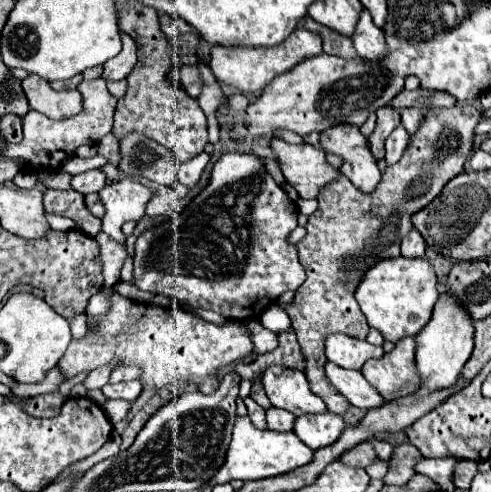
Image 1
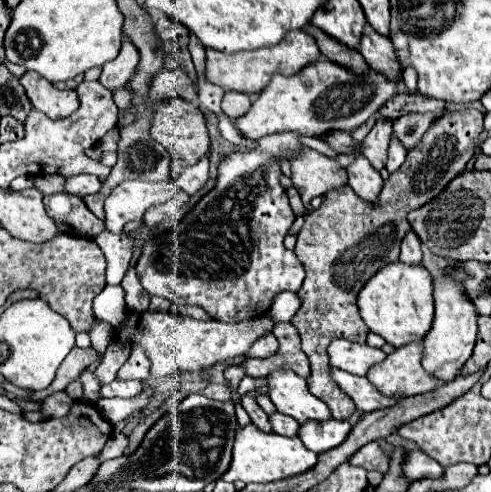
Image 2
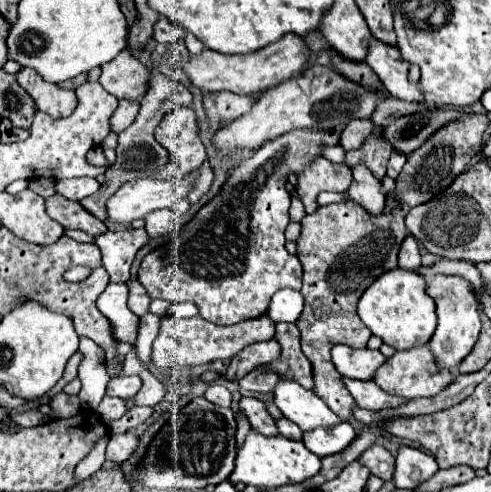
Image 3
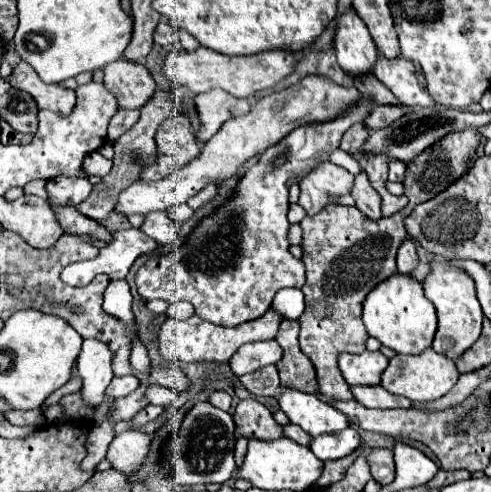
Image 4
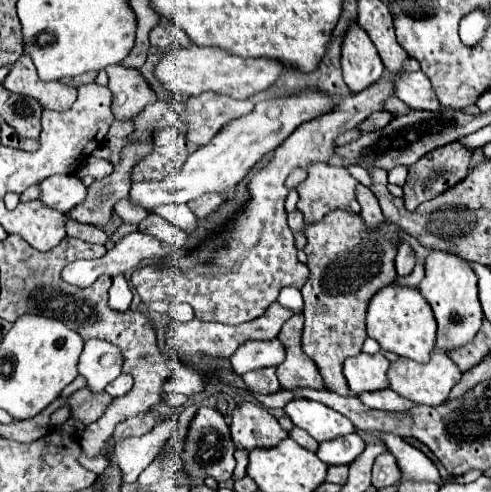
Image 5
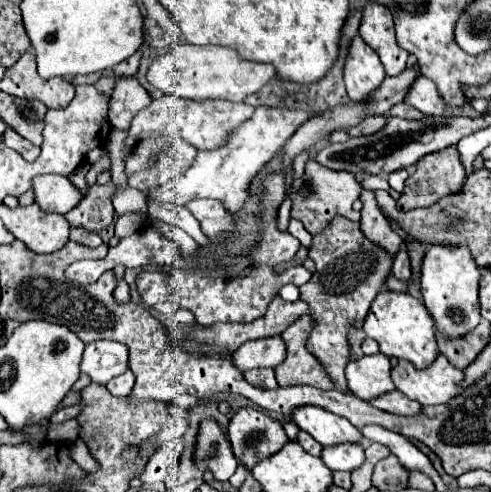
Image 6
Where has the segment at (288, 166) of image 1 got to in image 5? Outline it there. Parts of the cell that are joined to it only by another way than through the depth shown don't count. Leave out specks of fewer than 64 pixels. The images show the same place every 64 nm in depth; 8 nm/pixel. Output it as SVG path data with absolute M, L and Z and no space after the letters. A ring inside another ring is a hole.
M324 162L308 164L308 176L306 176L306 180L296 186L296 192L298 192L296 210L302 212L306 224L320 222L332 210L352 212L350 202L356 198L356 194L354 194L356 186L358 186L358 182L352 178L352 174L346 168L334 168L334 166L328 166Z

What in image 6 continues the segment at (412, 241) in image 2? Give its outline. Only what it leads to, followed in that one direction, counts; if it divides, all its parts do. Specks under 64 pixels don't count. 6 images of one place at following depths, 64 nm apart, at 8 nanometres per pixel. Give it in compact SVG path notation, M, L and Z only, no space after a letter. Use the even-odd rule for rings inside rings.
M402 246L400 252L394 256L394 264L392 264L392 274L398 278L398 280L408 280L410 278L410 260L408 260L408 254L406 254L406 248Z

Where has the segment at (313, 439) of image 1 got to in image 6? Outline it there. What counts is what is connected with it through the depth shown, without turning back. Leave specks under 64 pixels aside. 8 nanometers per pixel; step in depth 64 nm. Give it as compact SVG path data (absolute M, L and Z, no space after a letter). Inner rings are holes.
M338 444L336 448L324 448L322 460L334 472L354 472L364 464L364 448L360 444Z

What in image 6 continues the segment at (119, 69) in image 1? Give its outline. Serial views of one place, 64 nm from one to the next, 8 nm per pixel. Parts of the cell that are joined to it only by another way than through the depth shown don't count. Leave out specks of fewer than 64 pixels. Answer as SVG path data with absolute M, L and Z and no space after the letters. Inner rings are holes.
M136 78L116 80L112 98L110 98L110 112L108 120L114 130L128 130L132 118L138 110L146 108L152 102L148 92L136 82Z

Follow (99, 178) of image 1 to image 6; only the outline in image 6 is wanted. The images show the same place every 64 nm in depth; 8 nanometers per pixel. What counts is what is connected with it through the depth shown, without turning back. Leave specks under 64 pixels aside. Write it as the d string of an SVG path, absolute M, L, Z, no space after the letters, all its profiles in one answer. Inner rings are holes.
M42 174L32 180L32 190L36 204L44 212L54 212L54 214L66 214L70 212L80 200L80 190L62 176L56 174Z

